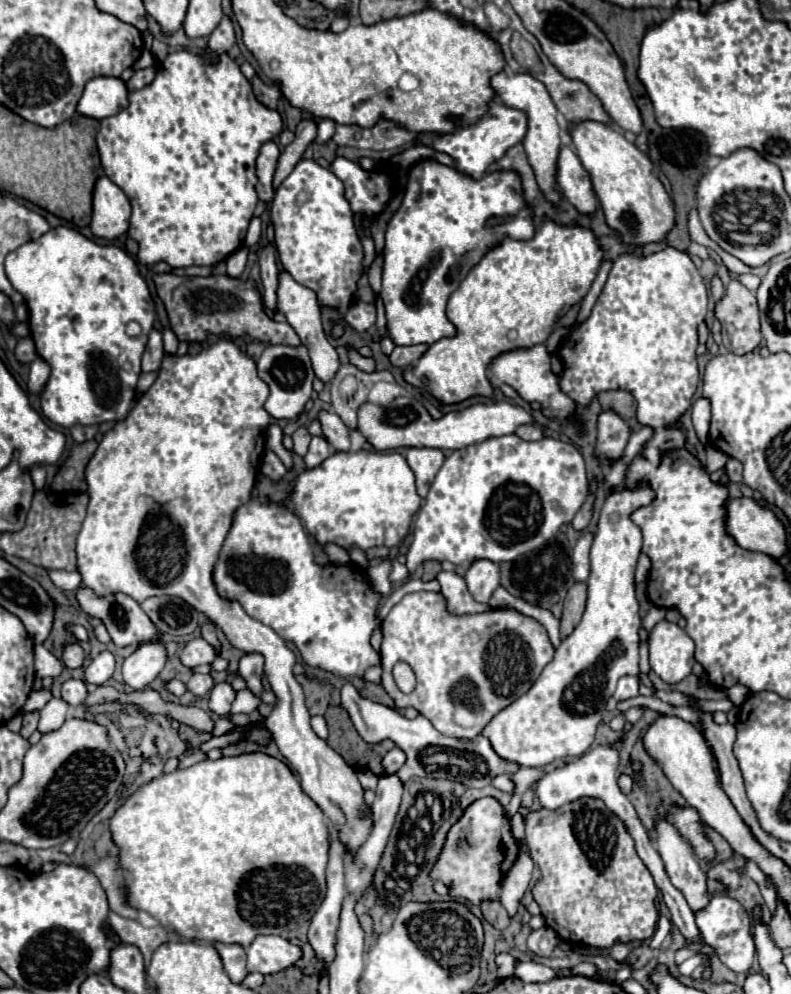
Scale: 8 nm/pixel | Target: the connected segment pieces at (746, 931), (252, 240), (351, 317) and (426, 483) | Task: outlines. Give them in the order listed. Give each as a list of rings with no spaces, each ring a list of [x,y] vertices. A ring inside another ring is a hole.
[[[713,897],[705,911],[695,915],[695,921],[703,933],[707,945],[715,951],[715,955],[725,963],[731,971],[747,973],[751,969],[755,957],[755,941],[753,941],[753,921],[743,905],[731,897]]]
[[[253,217],[251,219],[251,225],[249,225],[249,231],[247,231],[247,237],[245,237],[245,245],[251,247],[259,241],[259,235],[261,235],[261,219],[259,217]]]
[[[357,301],[349,307],[349,311],[343,315],[343,321],[353,327],[355,331],[363,333],[375,323],[375,305],[367,305],[363,301]]]
[[[411,447],[407,451],[407,463],[411,467],[411,471],[415,473],[415,485],[417,485],[417,493],[421,495],[421,499],[427,497],[427,491],[431,487],[431,481],[435,479],[437,471],[441,469],[445,455],[439,449],[415,449]]]

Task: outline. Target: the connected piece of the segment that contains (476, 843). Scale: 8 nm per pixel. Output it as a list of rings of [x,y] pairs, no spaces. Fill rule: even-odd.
[[[481,797],[467,805],[457,823],[449,829],[445,845],[431,867],[431,879],[443,881],[449,887],[451,897],[463,897],[473,905],[483,901],[497,901],[501,881],[515,865],[519,843],[513,837],[511,821],[505,815],[503,805],[495,797]]]

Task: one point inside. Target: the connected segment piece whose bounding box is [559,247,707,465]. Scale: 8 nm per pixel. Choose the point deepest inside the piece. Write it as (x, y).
(641, 336)

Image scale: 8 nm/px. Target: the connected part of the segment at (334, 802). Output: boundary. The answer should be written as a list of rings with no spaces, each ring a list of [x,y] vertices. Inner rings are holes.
[[[227,339],[217,341],[195,357],[165,355],[153,387],[137,399],[123,421],[103,435],[97,451],[87,463],[85,481],[89,507],[77,537],[77,571],[83,583],[99,595],[119,591],[133,597],[137,603],[153,595],[181,597],[191,607],[205,613],[235,647],[265,657],[265,675],[277,695],[275,709],[265,721],[267,729],[273,733],[283,757],[295,769],[303,791],[327,815],[337,839],[345,845],[347,857],[353,859],[373,831],[373,811],[365,801],[365,789],[355,769],[313,733],[303,689],[293,675],[295,653],[271,627],[249,617],[235,599],[221,597],[213,583],[213,569],[231,531],[233,515],[241,505],[251,501],[251,489],[265,449],[265,431],[271,421],[263,409],[267,397],[269,389],[259,379],[255,363]]]

